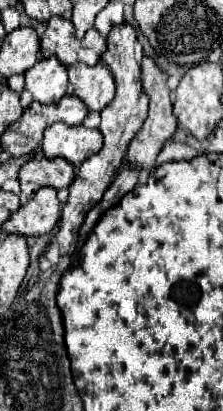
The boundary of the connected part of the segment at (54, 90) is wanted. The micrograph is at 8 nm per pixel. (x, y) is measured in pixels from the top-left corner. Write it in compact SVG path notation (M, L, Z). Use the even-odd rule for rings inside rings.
M55 57L41 59L27 69L25 81L33 101L57 103L67 93L67 67Z

